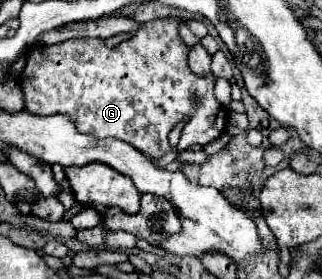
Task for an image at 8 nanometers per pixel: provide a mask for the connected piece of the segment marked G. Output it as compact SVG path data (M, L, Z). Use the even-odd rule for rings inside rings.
M162 18L162 20L152 20L152 22L146 22L140 26L140 30L126 42L118 44L116 48L108 48L104 44L104 40L98 40L98 38L74 38L70 42L60 42L60 44L54 44L54 46L32 46L26 54L26 66L22 70L22 78L20 78L20 84L22 84L22 92L24 92L24 104L26 104L26 110L30 110L32 114L38 114L38 116L52 116L52 114L64 114L68 116L76 128L84 134L92 134L96 138L108 138L108 136L114 136L118 140L124 140L128 144L132 144L134 148L138 148L140 152L144 152L146 156L150 158L162 158L166 152L182 152L194 144L208 144L212 142L214 138L218 138L224 128L226 128L226 110L220 106L220 102L214 98L214 76L196 76L190 68L188 68L188 46L184 44L184 40L180 38L178 34L178 26L182 24L180 18ZM182 122L182 136L180 136L180 142L178 146L170 146L168 142L168 132Z

